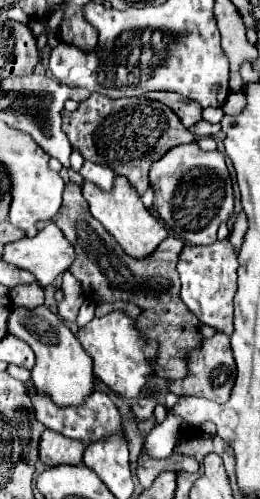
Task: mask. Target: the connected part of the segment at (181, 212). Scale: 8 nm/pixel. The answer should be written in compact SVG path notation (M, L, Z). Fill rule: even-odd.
M198 143L178 145L158 159L150 169L150 187L154 189L154 211L158 217L192 245L210 245L222 221L228 221L234 209L232 179L226 159L220 151L204 151Z

